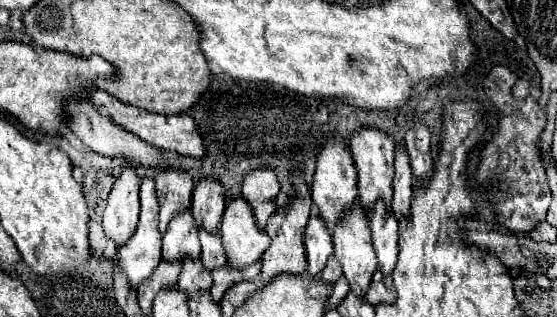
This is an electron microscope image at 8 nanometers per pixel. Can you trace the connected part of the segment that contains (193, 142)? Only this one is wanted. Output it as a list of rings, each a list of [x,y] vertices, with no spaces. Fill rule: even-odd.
[[[93,89],[89,99],[91,99],[91,103],[93,103],[95,107],[101,107],[105,113],[109,113],[109,117],[111,117],[117,125],[125,127],[125,129],[131,131],[131,133],[137,133],[141,139],[149,141],[151,145],[155,145],[155,147],[159,147],[159,149],[175,151],[175,153],[187,155],[187,157],[205,157],[205,153],[207,153],[205,141],[203,141],[201,133],[197,131],[193,117],[189,117],[187,113],[181,113],[181,115],[157,115],[157,113],[149,113],[149,111],[143,111],[143,109],[139,109],[139,107],[121,103],[117,97],[113,97],[111,93],[105,93],[103,89]]]

